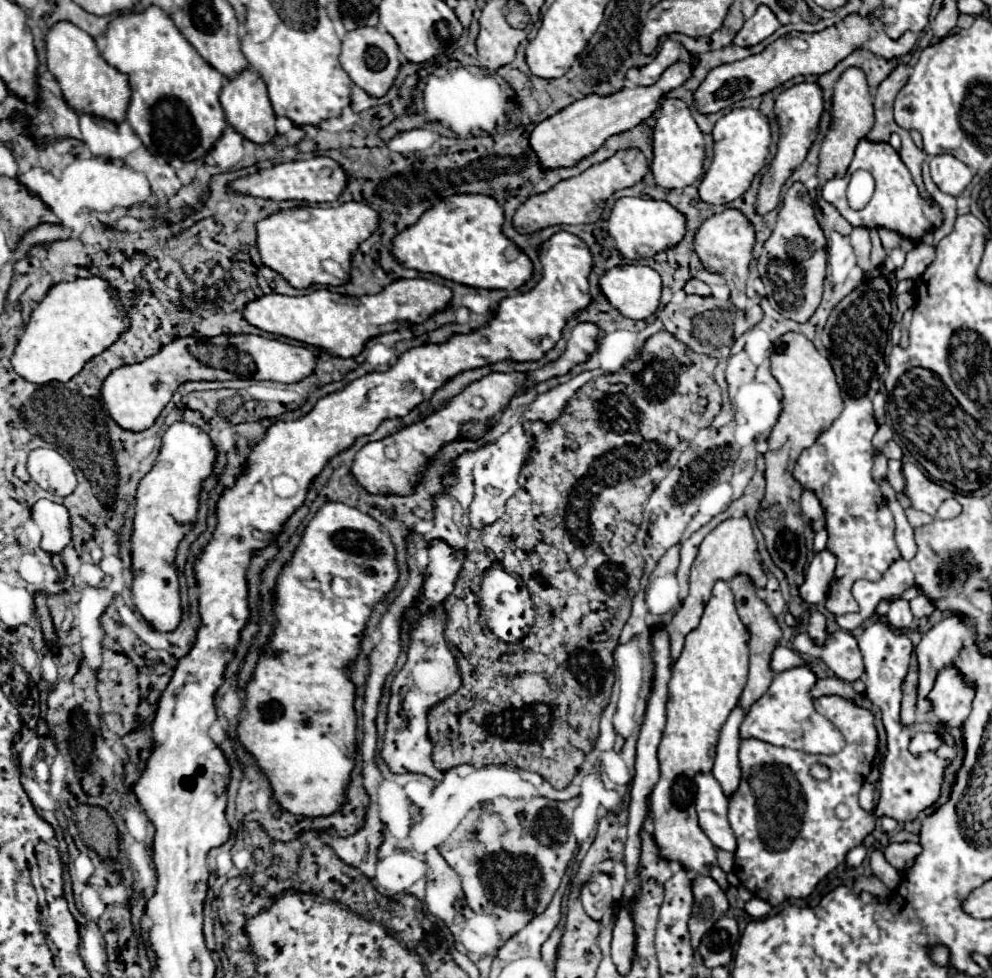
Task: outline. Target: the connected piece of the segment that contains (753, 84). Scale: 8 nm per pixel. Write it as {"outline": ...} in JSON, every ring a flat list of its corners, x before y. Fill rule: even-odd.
{"outline":[[849,14,841,22,821,30,821,32,790,32,777,38,773,44,769,44,761,54,723,64,713,68,703,84,695,92,695,106,701,114,711,114,729,108,731,104,751,98,751,96,763,96,777,88,779,84,791,80,793,76,807,76,807,74,823,74,827,70,833,70,837,62,847,58,857,48,867,49,877,56,887,60,895,56,907,54,917,42,915,32,905,32,901,38,891,40,885,30,883,22,877,16,861,16,861,14]]}

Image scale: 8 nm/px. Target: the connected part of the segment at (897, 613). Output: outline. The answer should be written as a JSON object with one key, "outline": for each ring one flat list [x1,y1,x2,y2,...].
{"outline":[[905,600,891,602,891,608,887,612,887,618,889,618,889,626,893,626,897,630,909,628,911,622,913,622,913,614,911,614,909,602,905,602]]}

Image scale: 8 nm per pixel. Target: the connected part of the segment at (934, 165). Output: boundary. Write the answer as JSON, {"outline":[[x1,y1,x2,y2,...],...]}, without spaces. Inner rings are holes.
{"outline":[[953,154,933,156,929,162,929,168,931,168,933,182,951,196,959,196,973,178,973,172,969,170,969,166,953,158]]}

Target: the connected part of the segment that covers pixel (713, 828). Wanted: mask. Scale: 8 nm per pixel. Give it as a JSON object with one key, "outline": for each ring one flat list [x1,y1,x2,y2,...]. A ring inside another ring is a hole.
{"outline":[[699,774,697,782,697,818,707,838,721,850,735,852,735,834,727,820,727,796,711,774]]}

